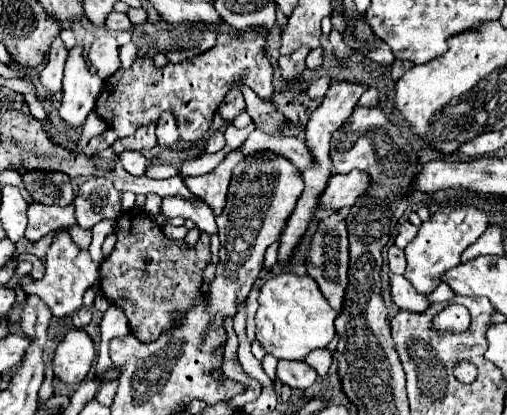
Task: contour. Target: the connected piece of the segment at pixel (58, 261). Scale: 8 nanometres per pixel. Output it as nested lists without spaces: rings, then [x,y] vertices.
[[[59,232],[45,256],[45,276],[41,280],[23,280],[23,290],[27,294],[37,294],[53,312],[53,316],[63,318],[77,312],[83,306],[83,294],[89,286],[99,280],[97,266],[93,264],[87,250],[79,250],[67,232]]]

